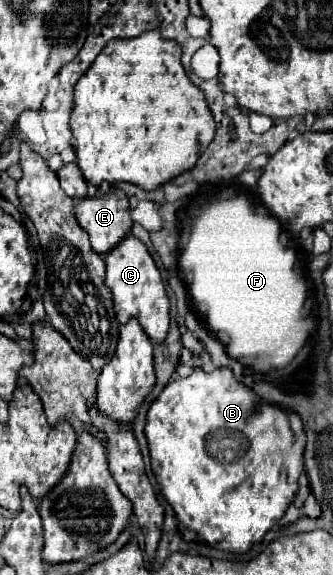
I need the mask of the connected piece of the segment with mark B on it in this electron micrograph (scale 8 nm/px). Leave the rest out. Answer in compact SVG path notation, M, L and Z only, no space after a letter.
M222 366L212 372L192 368L190 376L172 378L150 404L144 432L150 444L152 472L164 498L170 502L178 520L198 532L210 546L228 552L248 552L282 518L294 500L298 476L304 470L302 452L306 434L302 422L294 414L292 424L286 410L256 396L254 390L236 380L230 368Z

